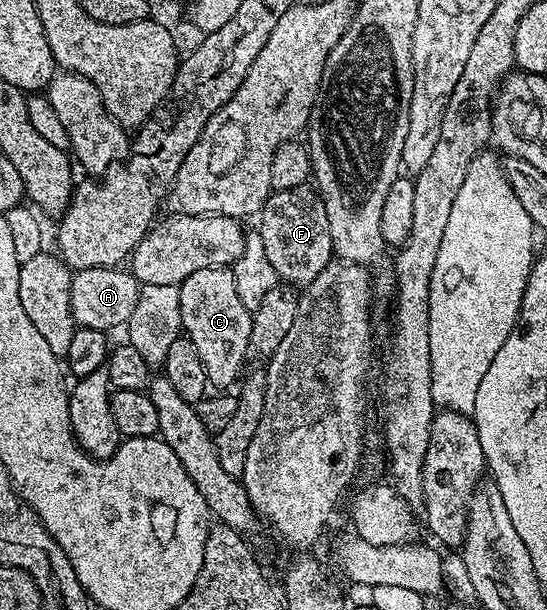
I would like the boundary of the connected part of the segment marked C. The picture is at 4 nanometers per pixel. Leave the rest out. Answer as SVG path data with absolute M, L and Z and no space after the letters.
M227 266L218 268L202 268L202 272L194 272L186 276L186 280L180 283L180 324L183 333L198 348L198 357L202 359L202 368L206 368L209 387L232 388L236 377L240 374L244 362L249 361L248 345L250 344L250 328L252 327L252 311L242 304L238 297L238 288L234 285L234 276Z

